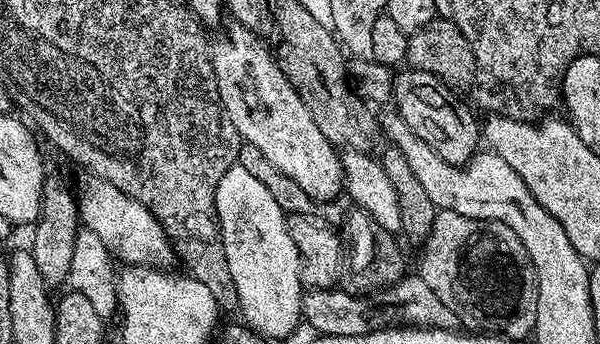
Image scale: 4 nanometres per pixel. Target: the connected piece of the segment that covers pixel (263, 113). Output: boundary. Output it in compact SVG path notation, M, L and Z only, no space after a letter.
M231 22L227 28L227 40L223 40L220 44L212 43L209 48L211 65L215 71L215 81L217 82L217 90L219 91L219 101L223 103L223 114L227 123L234 126L239 135L240 141L257 146L257 150L261 150L261 154L265 154L265 158L269 158L269 162L273 162L273 166L277 166L277 170L281 170L281 174L285 174L285 178L289 178L294 182L296 189L301 193L304 192L311 200L331 200L338 192L344 191L343 182L343 161L340 153L337 151L336 145L329 142L329 138L325 138L325 134L321 134L321 130L317 130L317 122L313 122L313 118L309 114L309 110L305 106L305 102L301 102L301 98L297 94L297 90L293 90L293 86L289 82L289 78L285 78L285 74L279 68L278 59L266 48L265 45L259 44L259 40L252 29L238 22Z

